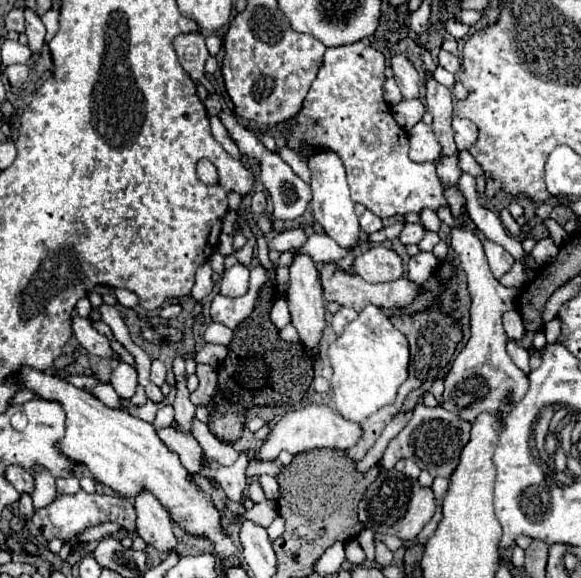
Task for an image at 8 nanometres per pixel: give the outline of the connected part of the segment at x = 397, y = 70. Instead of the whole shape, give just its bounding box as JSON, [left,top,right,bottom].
[390,54,420,98]

